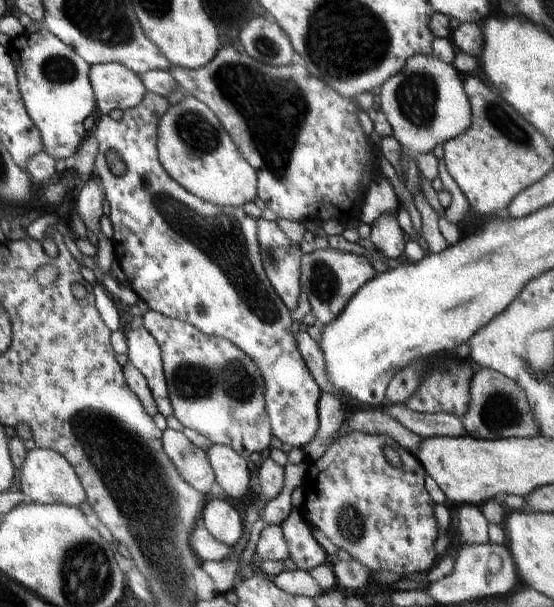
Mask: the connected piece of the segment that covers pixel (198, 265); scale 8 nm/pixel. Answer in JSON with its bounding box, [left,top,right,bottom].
[92,92,322,447]

